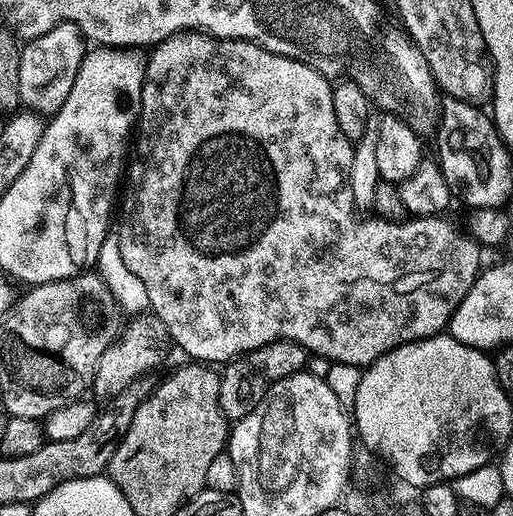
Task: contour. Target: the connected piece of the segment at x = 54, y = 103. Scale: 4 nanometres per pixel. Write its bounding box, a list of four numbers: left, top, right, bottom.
[19,22,83,116]

